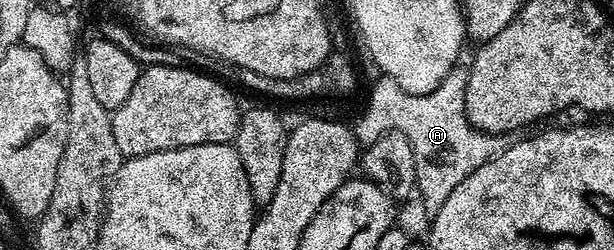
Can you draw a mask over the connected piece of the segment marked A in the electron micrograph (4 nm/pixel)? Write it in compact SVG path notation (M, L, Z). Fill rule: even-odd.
M457 67L441 81L440 86L432 93L414 95L407 93L402 87L388 85L371 86L376 92L376 105L380 105L380 113L372 109L368 121L357 120L354 125L356 140L361 146L374 144L382 135L401 133L410 139L410 147L414 151L416 164L416 193L424 200L424 209L428 215L434 215L446 203L450 191L462 183L482 163L497 157L507 149L510 141L507 136L495 133L483 133L468 122L466 115L466 85L469 70Z

